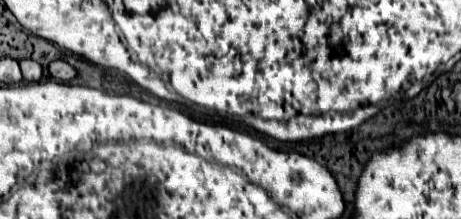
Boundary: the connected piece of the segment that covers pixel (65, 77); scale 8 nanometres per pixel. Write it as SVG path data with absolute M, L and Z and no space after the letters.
M54 60L54 62L50 62L48 70L50 70L50 76L52 76L54 80L58 80L58 82L70 82L70 80L76 76L76 70L74 70L68 62L64 62L64 60Z

